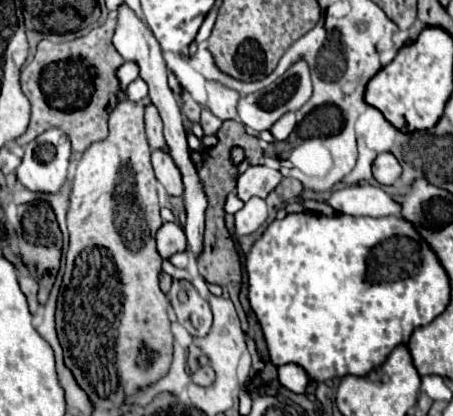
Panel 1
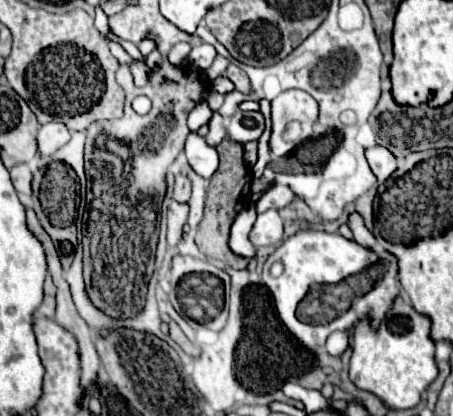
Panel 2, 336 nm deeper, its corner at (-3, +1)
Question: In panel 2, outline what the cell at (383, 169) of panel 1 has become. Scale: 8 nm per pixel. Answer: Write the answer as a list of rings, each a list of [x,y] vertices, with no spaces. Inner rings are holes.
[[[376,145],[376,147],[366,149],[366,159],[372,173],[376,175],[380,183],[384,183],[396,171],[396,157],[386,147]]]

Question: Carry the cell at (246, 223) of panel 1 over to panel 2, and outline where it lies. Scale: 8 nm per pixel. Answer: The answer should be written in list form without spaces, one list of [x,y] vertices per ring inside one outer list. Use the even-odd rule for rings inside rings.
[[[268,209],[260,213],[250,229],[250,243],[254,247],[274,245],[282,239],[282,219],[276,209]]]

